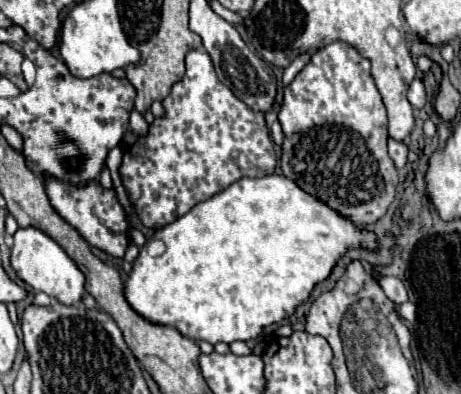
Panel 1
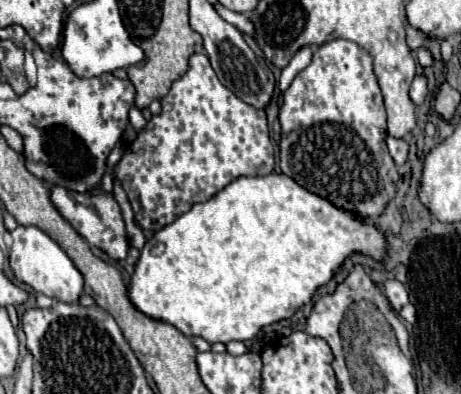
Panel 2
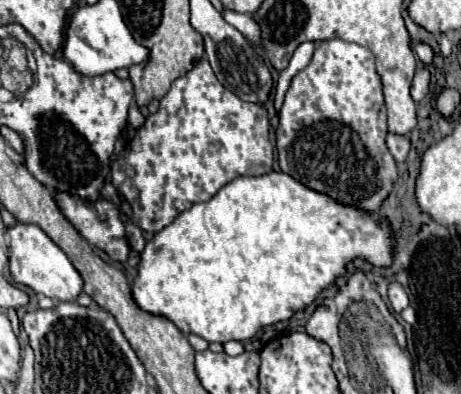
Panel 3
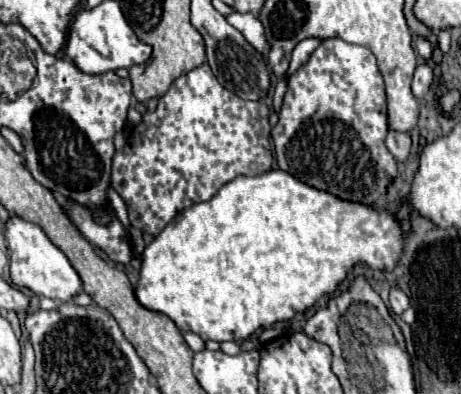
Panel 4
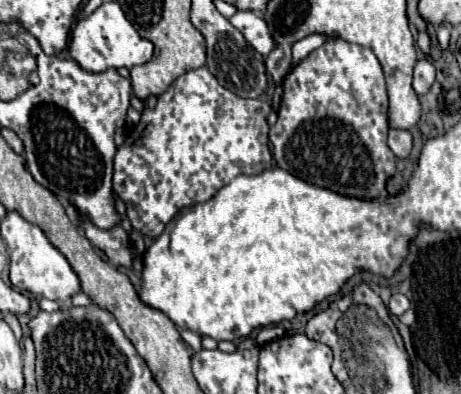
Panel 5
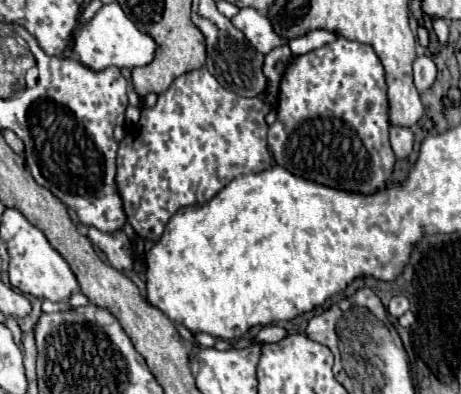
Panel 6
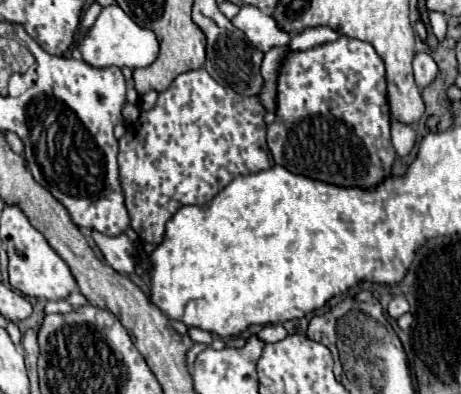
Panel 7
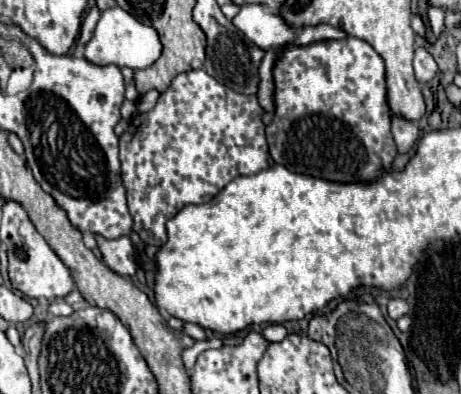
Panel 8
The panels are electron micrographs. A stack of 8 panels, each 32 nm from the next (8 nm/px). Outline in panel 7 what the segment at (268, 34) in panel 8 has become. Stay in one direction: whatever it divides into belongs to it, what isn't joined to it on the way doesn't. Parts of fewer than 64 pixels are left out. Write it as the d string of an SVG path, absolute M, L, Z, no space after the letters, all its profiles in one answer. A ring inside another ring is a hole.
M252 6L240 8L240 12L232 18L232 24L240 28L260 52L268 52L274 46L288 46L290 42L290 36L276 28L270 14L264 14Z

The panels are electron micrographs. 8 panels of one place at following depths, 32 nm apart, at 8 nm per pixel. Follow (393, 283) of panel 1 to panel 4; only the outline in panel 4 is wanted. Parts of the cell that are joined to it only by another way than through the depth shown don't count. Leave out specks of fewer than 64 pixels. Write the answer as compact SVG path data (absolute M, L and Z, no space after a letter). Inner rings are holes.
M392 286L390 288L390 308L392 308L392 312L394 314L402 314L408 306L410 306L408 296L398 286Z

